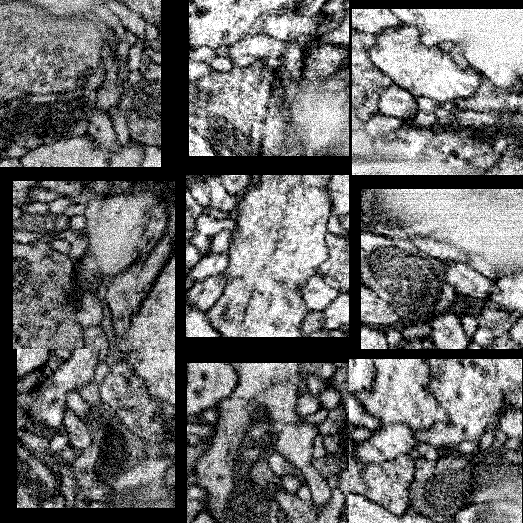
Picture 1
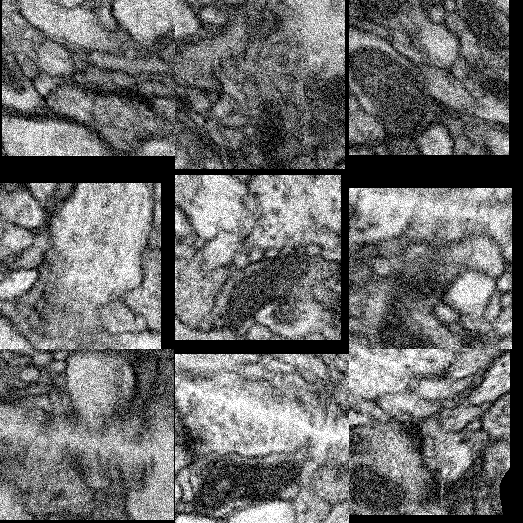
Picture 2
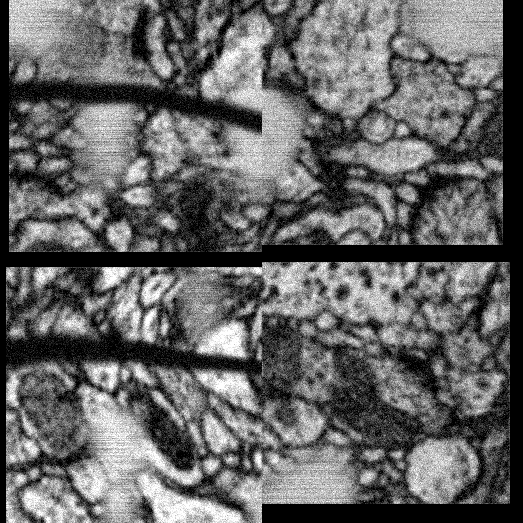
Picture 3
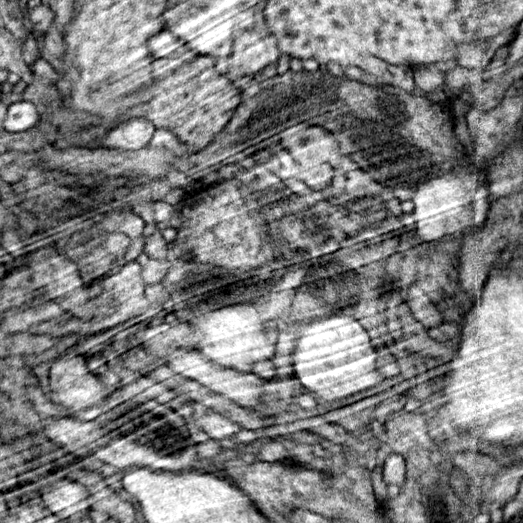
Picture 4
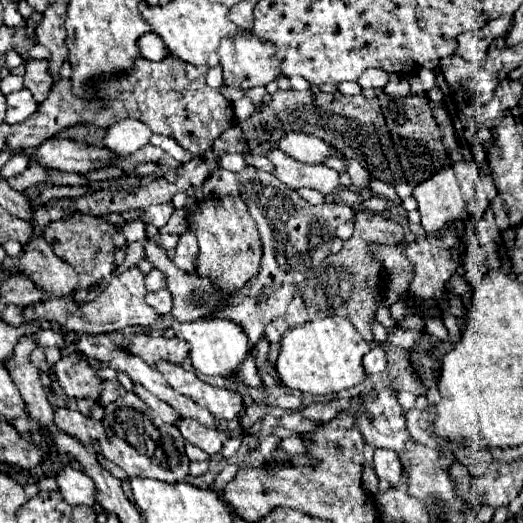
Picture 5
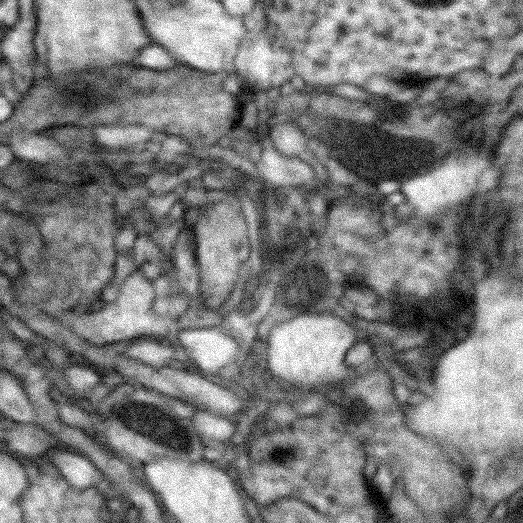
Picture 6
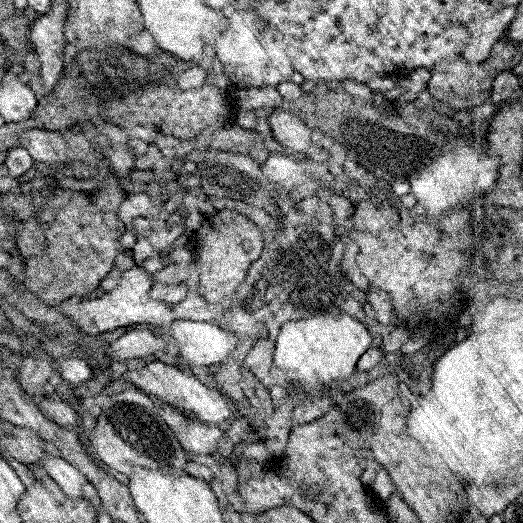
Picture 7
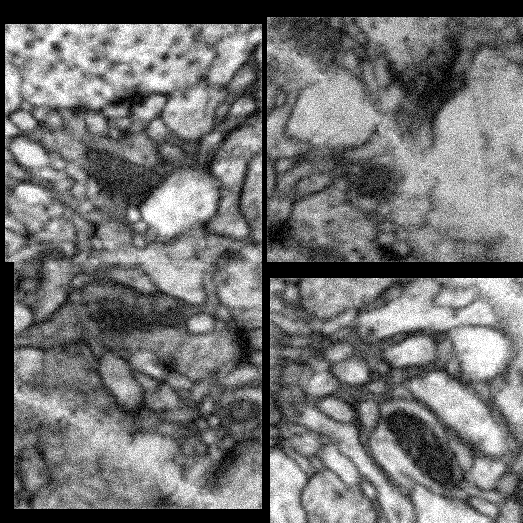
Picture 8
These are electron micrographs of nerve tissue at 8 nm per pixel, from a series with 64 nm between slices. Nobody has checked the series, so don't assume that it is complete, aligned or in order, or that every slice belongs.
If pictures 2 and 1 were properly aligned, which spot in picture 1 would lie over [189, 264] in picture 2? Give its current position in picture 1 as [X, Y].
[364, 447]

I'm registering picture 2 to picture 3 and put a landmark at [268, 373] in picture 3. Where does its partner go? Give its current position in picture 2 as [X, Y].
[273, 289]

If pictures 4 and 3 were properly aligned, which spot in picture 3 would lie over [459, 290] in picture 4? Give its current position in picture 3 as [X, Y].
[195, 40]

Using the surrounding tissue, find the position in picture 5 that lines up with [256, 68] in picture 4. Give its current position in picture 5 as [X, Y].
[246, 85]

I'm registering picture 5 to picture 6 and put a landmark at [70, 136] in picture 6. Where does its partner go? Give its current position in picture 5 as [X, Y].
[87, 137]

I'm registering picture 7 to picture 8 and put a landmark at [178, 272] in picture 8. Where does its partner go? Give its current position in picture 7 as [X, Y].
[177, 23]

